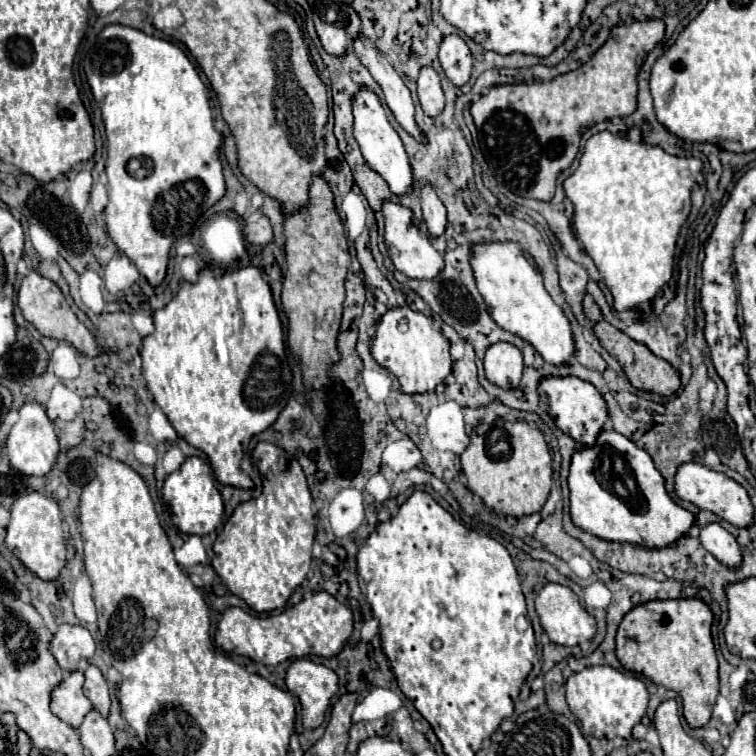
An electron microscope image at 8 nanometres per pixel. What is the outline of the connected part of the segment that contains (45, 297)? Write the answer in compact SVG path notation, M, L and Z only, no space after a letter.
M30 271L22 285L20 285L20 291L18 291L18 305L22 309L22 315L46 337L52 337L52 339L62 339L62 341L68 341L72 343L80 353L84 355L90 355L90 357L96 357L102 353L102 347L96 343L94 335L86 329L84 323L78 321L78 317L74 315L74 311L70 309L70 305L66 303L60 287L56 283L52 283L50 279L42 277L40 273L36 271Z

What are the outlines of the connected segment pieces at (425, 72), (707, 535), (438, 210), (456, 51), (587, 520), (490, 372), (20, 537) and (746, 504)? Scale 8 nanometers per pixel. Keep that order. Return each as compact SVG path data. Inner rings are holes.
M422 67L418 79L418 97L424 113L436 117L444 109L444 93L440 85L440 75L432 67Z
M710 523L702 527L700 541L708 553L712 553L720 563L724 563L730 569L738 569L742 565L742 555L736 539L718 523Z
M430 185L422 187L422 211L430 237L440 237L444 233L444 227L448 225L448 217L444 203L438 199L438 195Z
M448 35L440 45L440 65L454 85L464 85L472 73L472 53L462 37Z
M602 431L594 447L574 453L568 487L574 525L604 541L632 543L644 549L670 547L688 535L696 521L690 511L670 499L652 457L616 431Z
M496 343L486 351L484 357L486 379L502 389L512 389L520 385L522 379L522 353L510 343Z
M34 491L18 497L12 505L12 519L8 525L6 547L40 579L52 581L66 565L66 545L62 531L62 513L54 499Z
M684 463L680 465L678 473L676 473L676 493L680 499L690 501L692 505L712 511L714 515L718 515L720 519L728 521L734 527L750 527L752 519L754 519L754 505L746 493L744 487L740 487L736 481L732 481L730 477L726 477L724 473L712 471L700 463Z

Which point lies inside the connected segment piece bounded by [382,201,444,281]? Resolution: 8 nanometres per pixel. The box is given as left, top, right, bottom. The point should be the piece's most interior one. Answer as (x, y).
(410, 249)

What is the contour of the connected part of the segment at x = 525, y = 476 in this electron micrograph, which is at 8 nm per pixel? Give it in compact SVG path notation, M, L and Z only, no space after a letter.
M498 419L492 425L490 423L482 423L478 425L472 435L470 435L470 445L468 449L460 455L462 461L462 471L466 475L468 481L468 489L478 495L490 509L500 511L504 515L512 515L512 517L524 517L524 515L532 515L532 513L540 513L550 489L552 489L552 457L548 451L548 445L542 437L542 433L534 427L530 427L524 421L504 421Z

